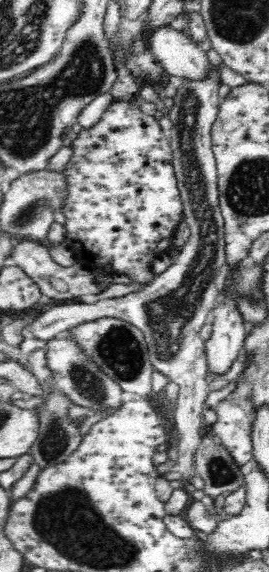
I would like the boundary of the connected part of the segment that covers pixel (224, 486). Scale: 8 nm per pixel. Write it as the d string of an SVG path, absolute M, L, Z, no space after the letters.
M203 435L194 453L195 474L205 482L204 497L201 499L210 513L215 515L214 500L220 494L230 494L245 482L240 464L235 462L229 450L217 437Z

